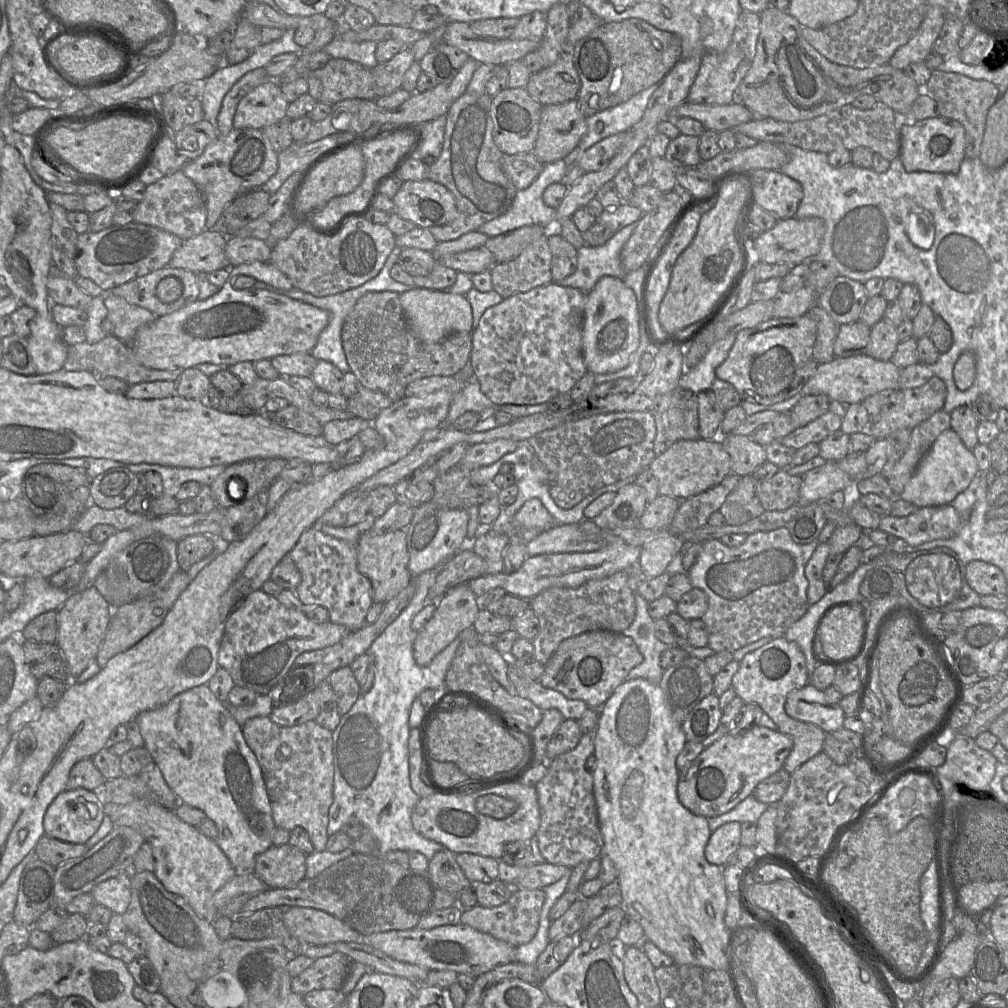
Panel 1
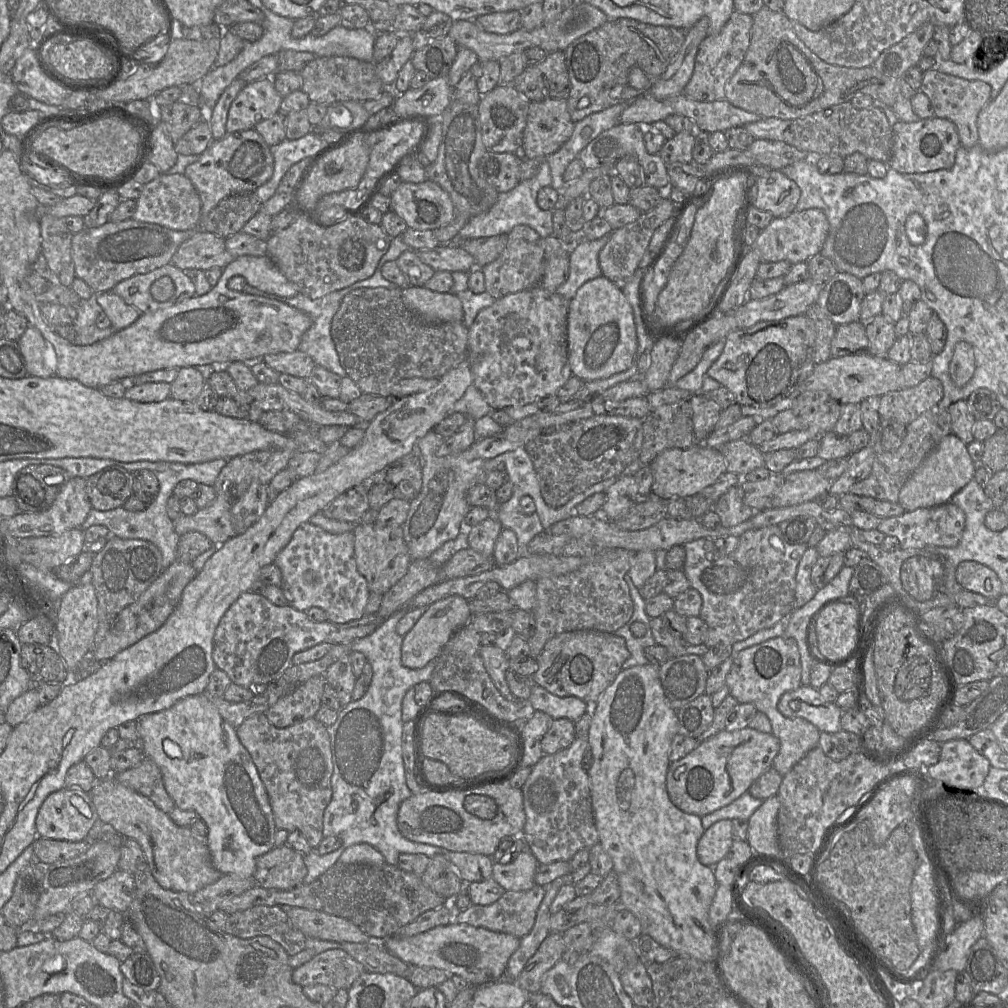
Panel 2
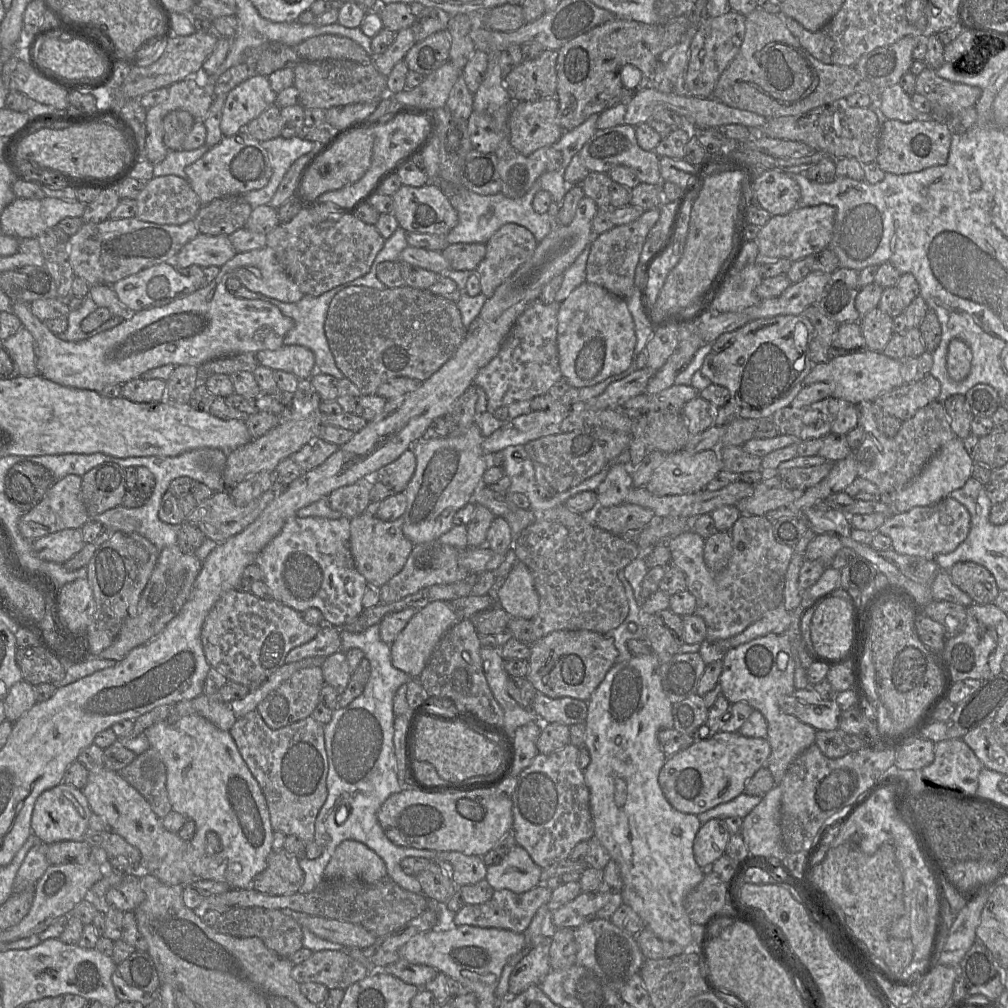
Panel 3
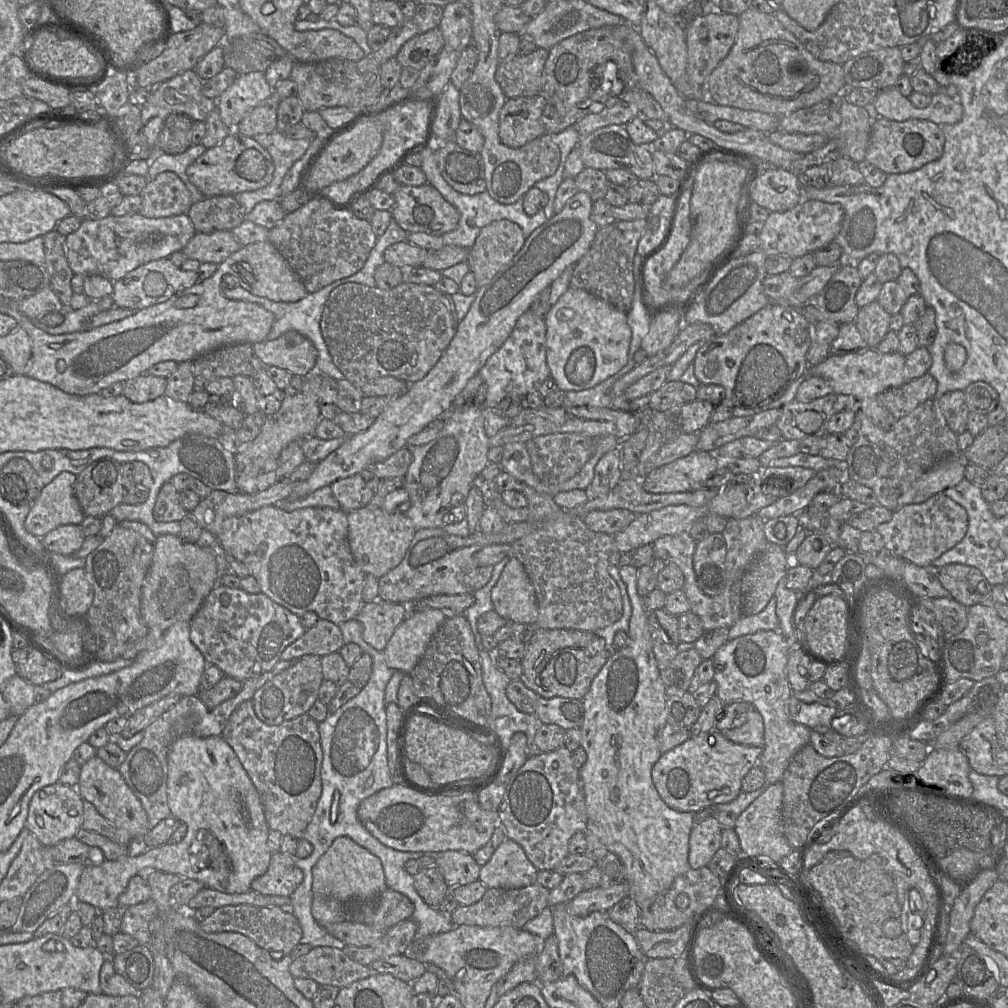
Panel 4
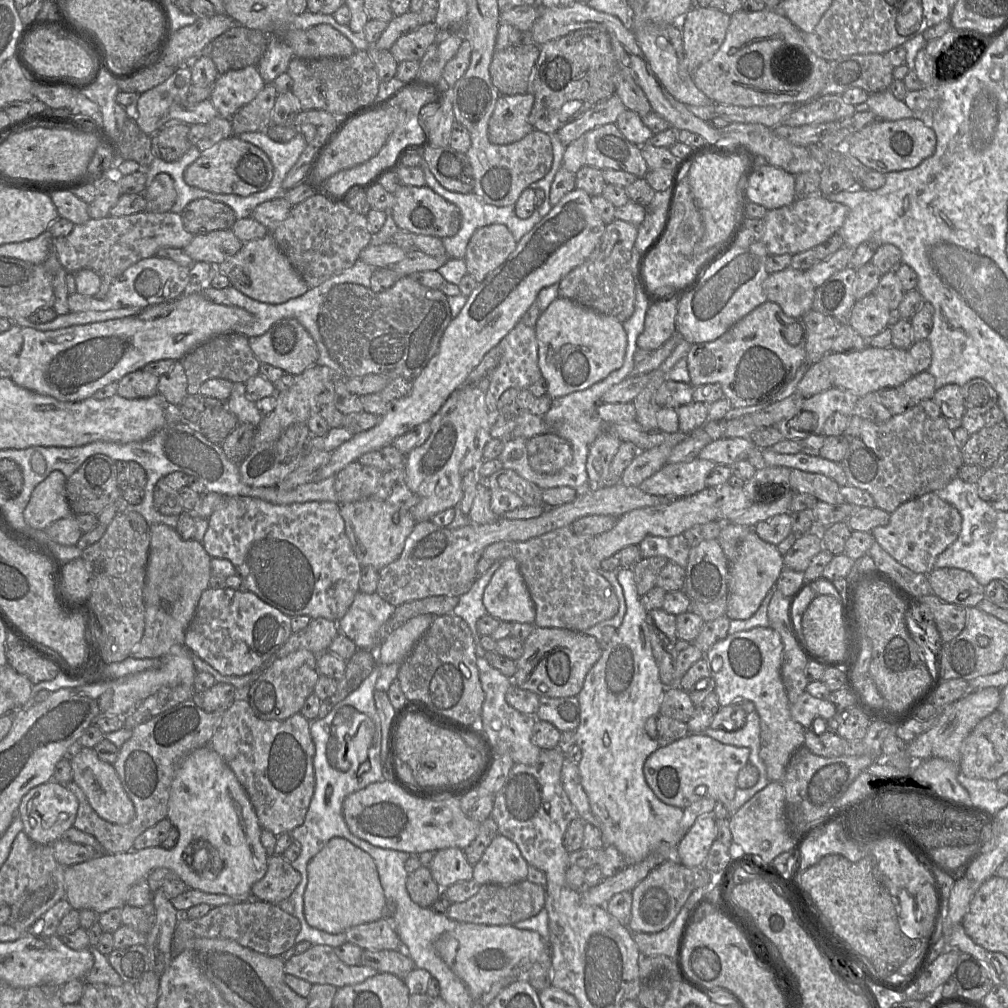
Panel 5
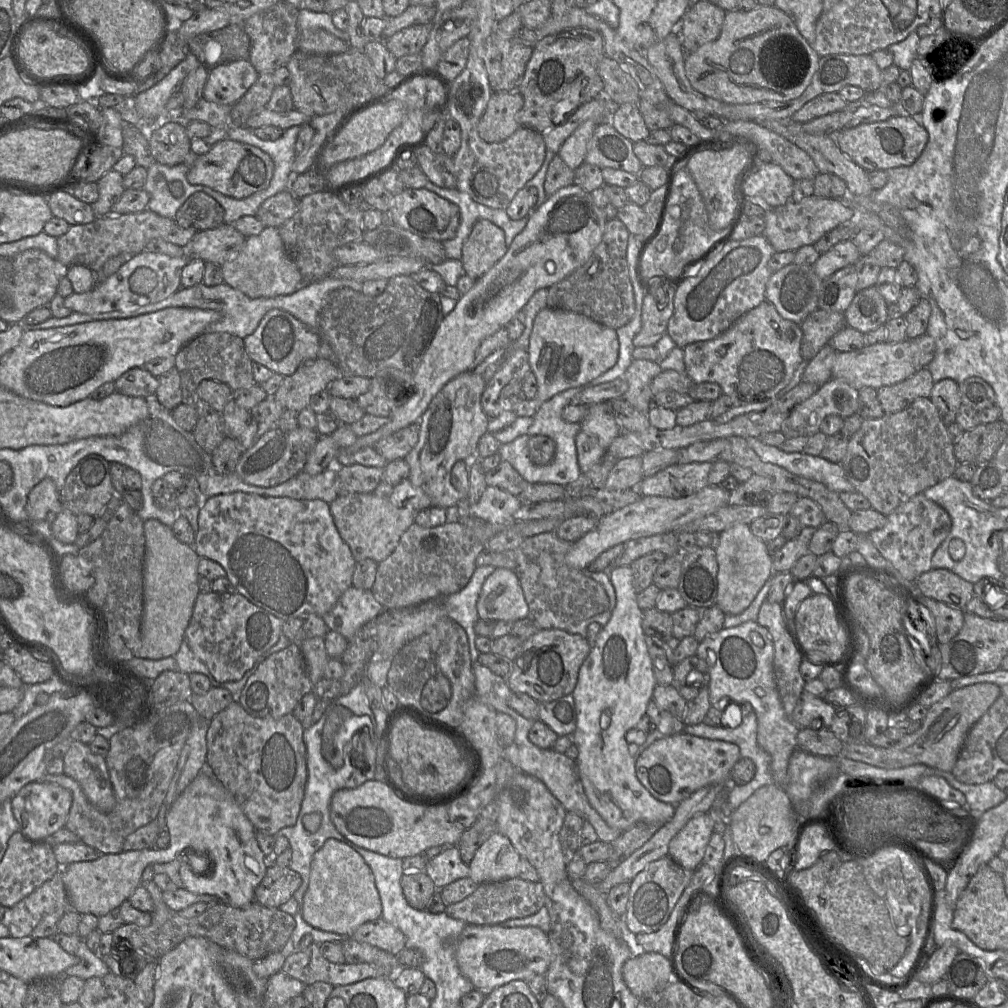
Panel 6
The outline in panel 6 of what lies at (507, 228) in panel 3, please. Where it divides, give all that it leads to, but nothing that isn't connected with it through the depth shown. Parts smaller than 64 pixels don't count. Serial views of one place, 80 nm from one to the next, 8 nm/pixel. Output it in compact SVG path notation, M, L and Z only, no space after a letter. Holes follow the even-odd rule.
M489 220L477 221L462 247L465 274L478 280L507 252L504 231Z

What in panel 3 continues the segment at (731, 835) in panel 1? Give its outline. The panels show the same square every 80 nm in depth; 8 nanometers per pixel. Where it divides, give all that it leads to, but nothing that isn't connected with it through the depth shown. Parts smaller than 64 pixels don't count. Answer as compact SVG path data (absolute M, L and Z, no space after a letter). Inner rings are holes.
M710 819L698 830L693 844L693 853L700 868L712 865L724 853L730 838L725 820Z

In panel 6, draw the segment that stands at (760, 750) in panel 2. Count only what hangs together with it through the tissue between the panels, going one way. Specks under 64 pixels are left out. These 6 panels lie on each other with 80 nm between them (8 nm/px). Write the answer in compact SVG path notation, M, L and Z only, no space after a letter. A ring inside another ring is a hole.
M680 733L655 740L638 756L635 770L639 781L654 798L677 806L702 787L727 786L731 770L740 758L736 744Z

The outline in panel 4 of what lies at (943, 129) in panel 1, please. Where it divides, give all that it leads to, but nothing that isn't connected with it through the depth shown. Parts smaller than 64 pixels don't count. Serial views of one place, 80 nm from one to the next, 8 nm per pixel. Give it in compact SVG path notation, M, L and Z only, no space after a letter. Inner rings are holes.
M879 118L872 121L865 161L886 174L907 173L939 159L944 143L942 128L931 121L909 119L898 122Z

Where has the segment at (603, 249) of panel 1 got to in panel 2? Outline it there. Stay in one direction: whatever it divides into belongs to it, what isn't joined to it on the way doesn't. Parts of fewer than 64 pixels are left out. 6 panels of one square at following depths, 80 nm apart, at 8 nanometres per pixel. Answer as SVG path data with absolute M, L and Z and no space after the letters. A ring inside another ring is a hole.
M609 234L597 240L579 240L571 247L569 276L556 292L572 299L577 290L587 281L602 275L598 255L607 243Z

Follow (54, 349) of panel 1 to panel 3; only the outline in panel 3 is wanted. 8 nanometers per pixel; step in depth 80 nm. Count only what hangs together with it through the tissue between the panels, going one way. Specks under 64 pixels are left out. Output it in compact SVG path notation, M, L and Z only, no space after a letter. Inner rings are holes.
M20 328L14 335L3 340L3 343L13 354L21 376L33 377L38 375L35 340L26 328Z

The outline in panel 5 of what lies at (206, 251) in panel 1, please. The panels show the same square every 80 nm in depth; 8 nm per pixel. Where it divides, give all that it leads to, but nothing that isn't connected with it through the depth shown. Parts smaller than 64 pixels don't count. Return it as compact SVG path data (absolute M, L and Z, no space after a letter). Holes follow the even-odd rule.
M223 229L194 235L184 250L194 262L204 261L212 265L220 265L234 256L243 244L232 229Z

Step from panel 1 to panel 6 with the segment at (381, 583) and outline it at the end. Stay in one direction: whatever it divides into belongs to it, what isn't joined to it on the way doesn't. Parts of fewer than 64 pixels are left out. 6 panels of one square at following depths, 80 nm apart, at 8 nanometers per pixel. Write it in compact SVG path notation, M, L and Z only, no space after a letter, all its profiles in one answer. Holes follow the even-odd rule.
M374 493L338 495L329 503L335 526L351 549L354 559L372 559L376 563L385 560L396 549L402 534L414 523L418 511L396 507L389 498Z

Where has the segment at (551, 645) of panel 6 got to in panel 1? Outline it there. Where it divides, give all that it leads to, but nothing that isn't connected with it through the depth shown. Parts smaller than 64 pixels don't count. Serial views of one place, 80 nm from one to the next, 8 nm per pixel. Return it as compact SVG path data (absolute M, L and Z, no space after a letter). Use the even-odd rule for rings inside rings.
M588 631L563 640L545 665L539 682L561 692L569 699L583 700L589 707L600 709L629 672L644 660L634 640L621 632Z

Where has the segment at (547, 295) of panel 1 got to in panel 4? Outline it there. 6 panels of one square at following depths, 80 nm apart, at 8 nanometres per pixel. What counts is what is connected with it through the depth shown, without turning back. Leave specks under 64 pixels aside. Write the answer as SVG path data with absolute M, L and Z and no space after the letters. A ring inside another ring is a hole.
M530 309L518 319L514 329L502 346L490 356L478 373L488 389L484 407L496 408L506 397L525 396L537 390L550 377L546 361L546 324L544 316Z

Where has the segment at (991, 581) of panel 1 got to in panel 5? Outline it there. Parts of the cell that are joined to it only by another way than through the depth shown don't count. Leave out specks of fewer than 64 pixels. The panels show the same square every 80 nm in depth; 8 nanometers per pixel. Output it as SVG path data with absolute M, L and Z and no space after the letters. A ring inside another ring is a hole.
M959 568L933 569L928 580L932 594L950 604L976 607L985 598L985 586L970 572Z

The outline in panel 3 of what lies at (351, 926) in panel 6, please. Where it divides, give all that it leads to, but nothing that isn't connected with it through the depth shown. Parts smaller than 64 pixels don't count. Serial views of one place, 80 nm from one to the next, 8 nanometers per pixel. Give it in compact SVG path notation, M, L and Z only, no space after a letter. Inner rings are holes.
M355 840L341 842L324 870L324 879L357 878L368 884L387 876L384 861L373 850Z

